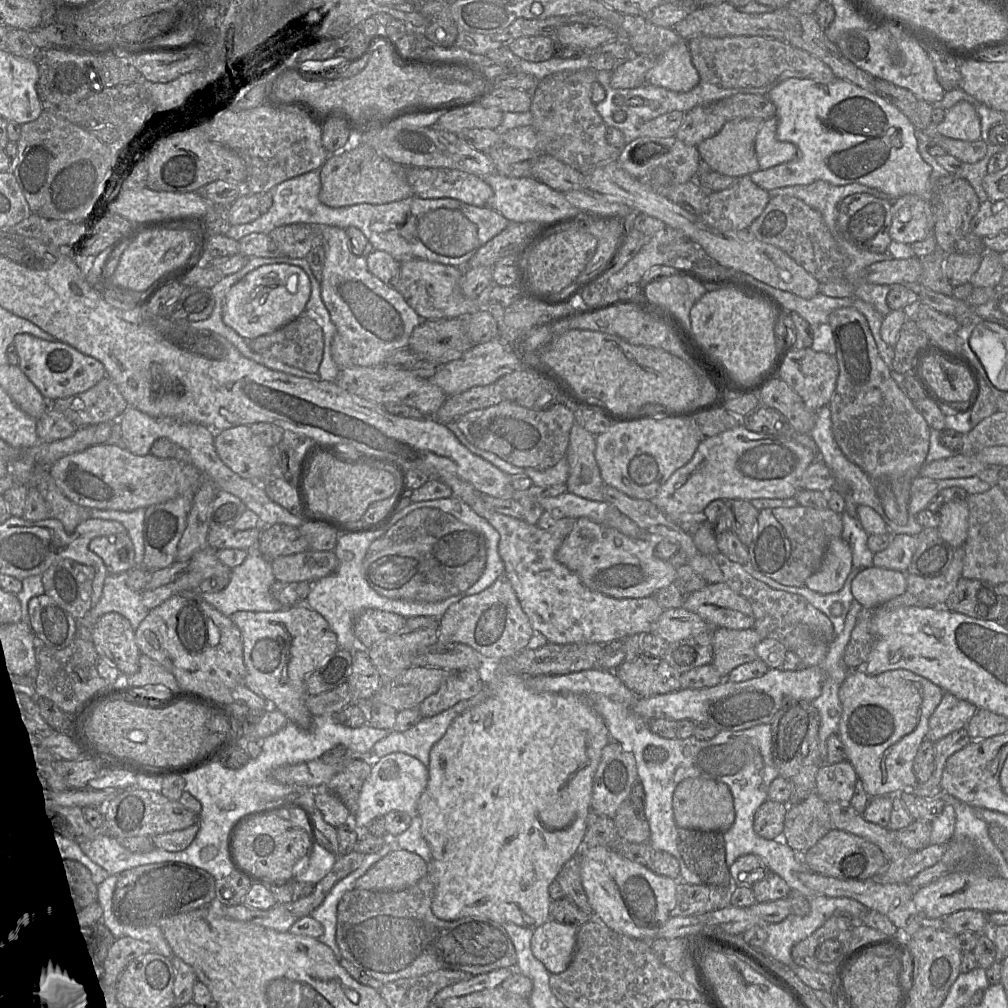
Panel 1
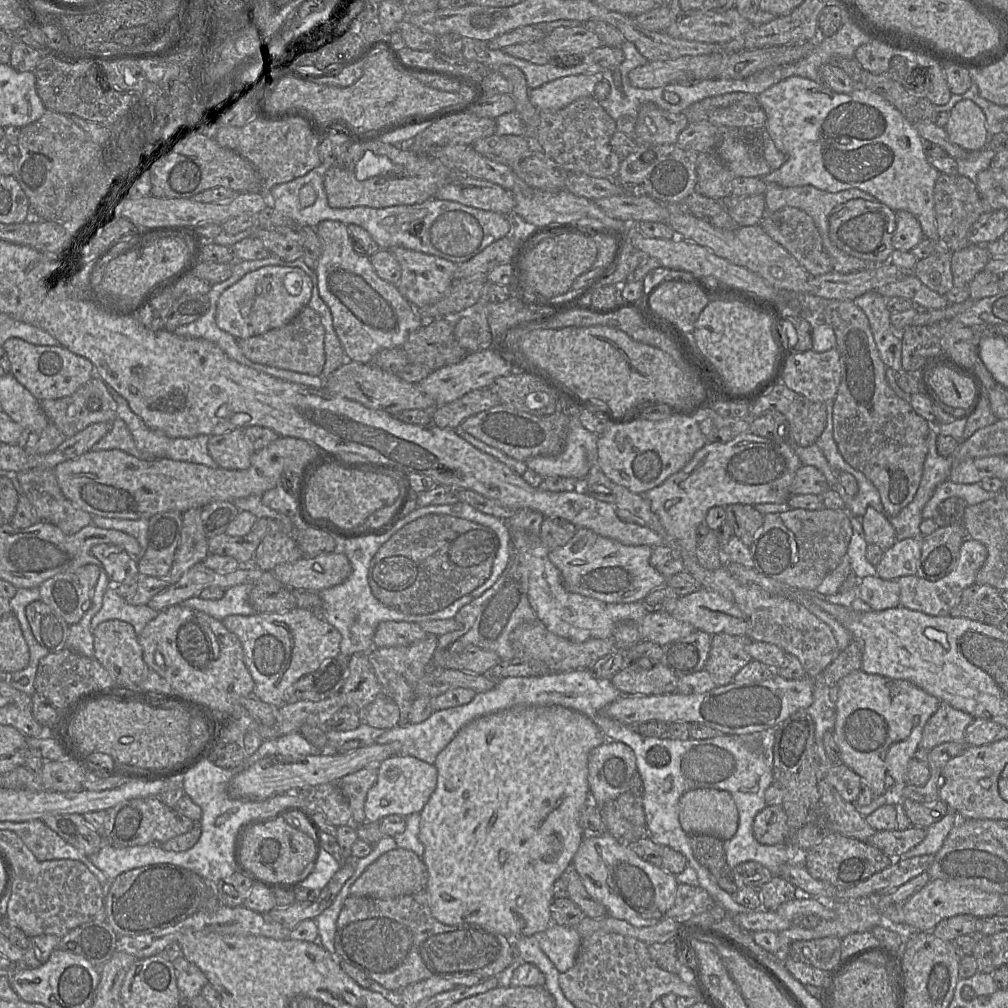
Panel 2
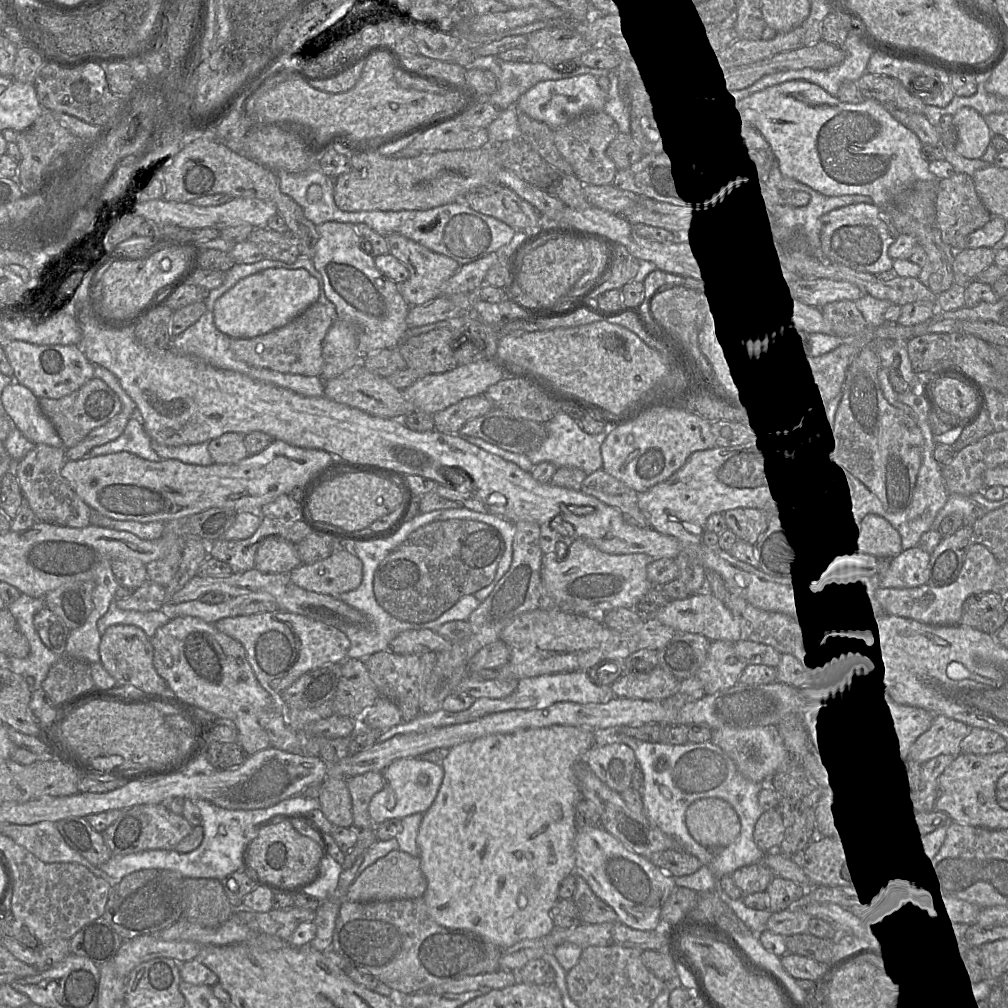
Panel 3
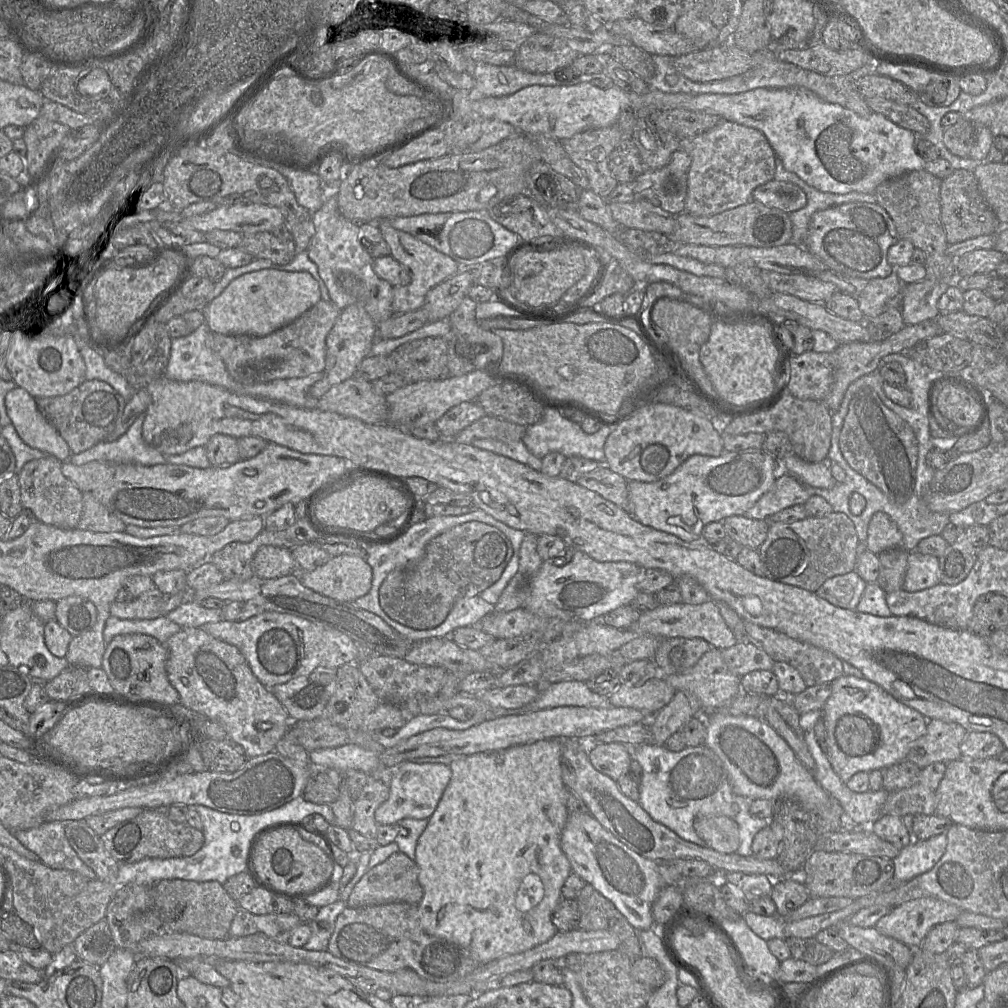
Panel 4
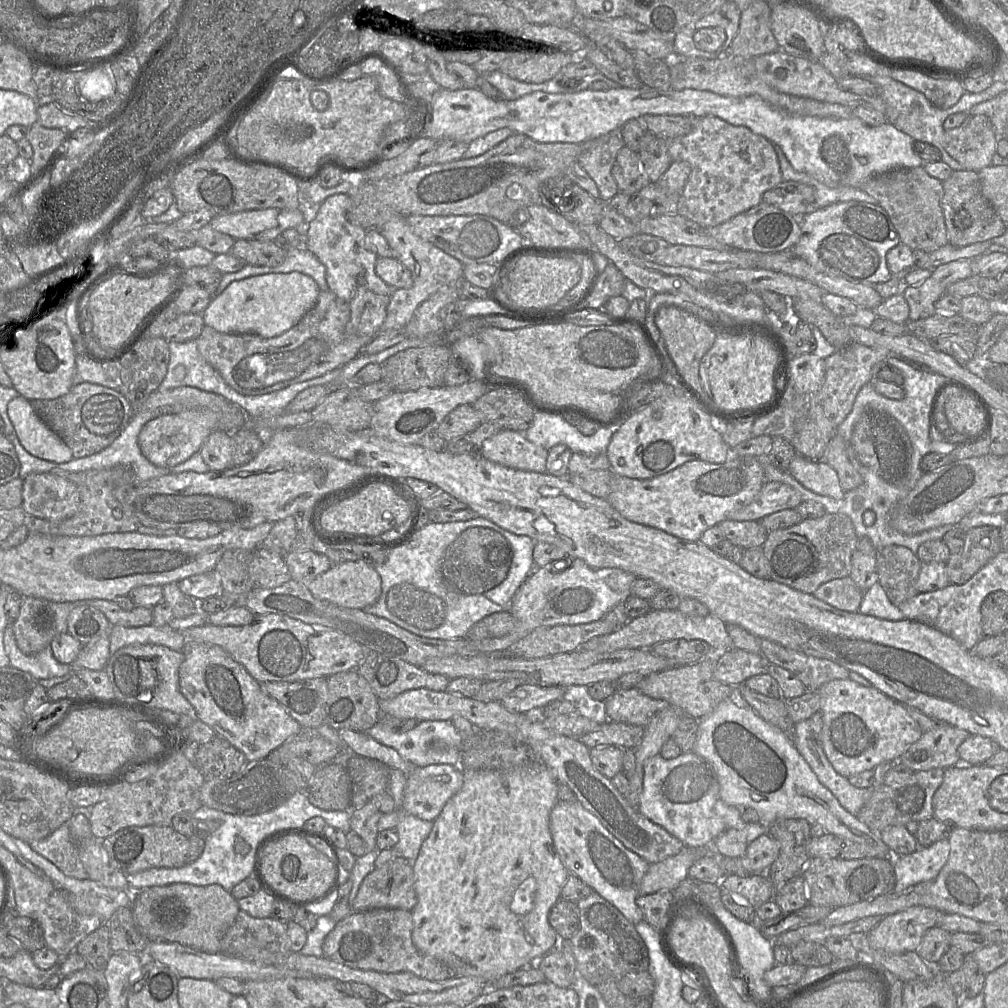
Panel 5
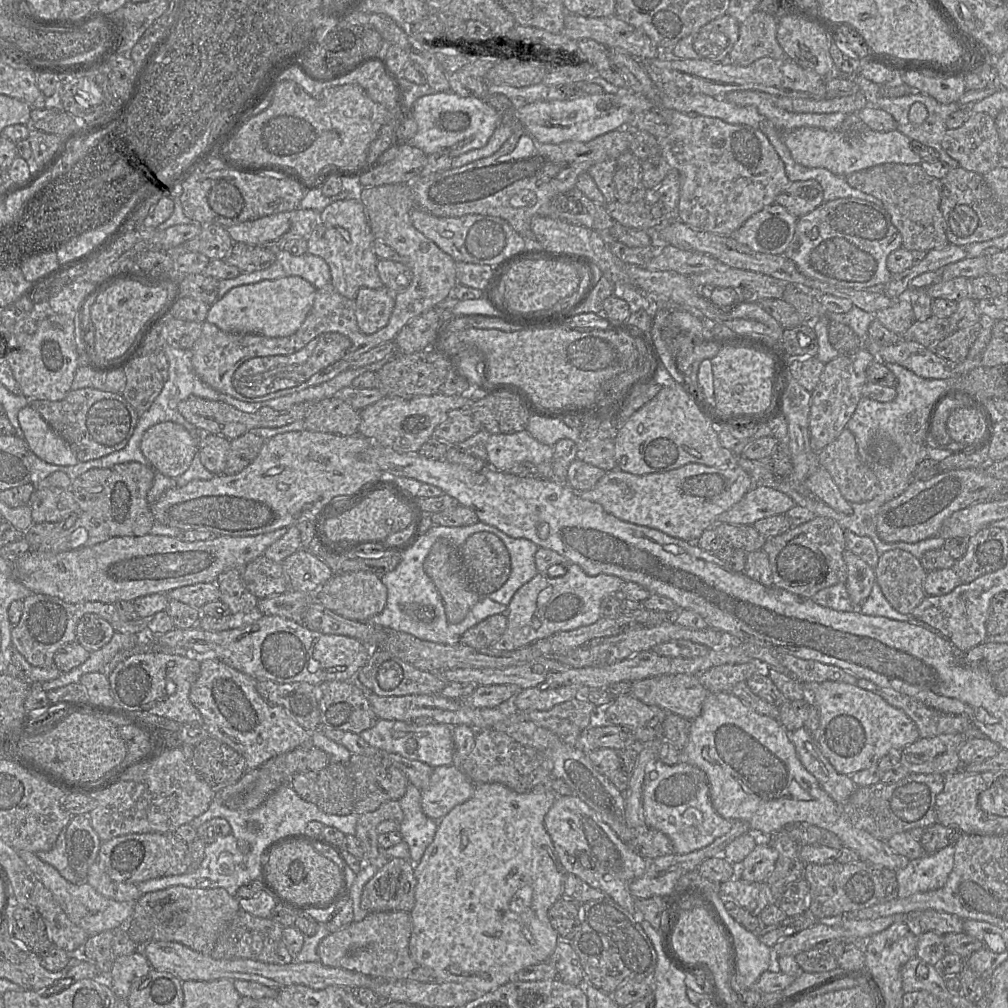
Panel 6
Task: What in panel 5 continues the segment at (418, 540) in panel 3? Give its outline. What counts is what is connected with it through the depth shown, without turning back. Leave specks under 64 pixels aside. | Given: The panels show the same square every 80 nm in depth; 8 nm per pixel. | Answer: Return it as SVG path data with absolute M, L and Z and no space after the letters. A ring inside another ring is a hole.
M471 527L446 548L441 571L447 585L455 591L464 595L482 595L505 580L512 559L512 547L503 535L489 528ZM410 583L393 586L386 604L392 614L419 629L434 629L446 616L446 605L441 598Z

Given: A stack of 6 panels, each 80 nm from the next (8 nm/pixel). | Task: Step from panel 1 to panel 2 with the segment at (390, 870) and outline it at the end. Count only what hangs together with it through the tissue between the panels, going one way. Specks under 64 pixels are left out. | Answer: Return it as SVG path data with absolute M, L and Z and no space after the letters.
M396 848L381 855L352 884L350 896L392 899L426 890L428 870L422 858L411 850Z

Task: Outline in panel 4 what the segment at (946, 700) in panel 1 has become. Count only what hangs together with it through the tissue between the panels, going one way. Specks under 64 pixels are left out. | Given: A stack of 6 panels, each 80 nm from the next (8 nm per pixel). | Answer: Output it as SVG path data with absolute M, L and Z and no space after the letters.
M929 720L926 733L911 744L906 760L921 769L936 762L958 760L962 757L961 743L968 733L960 724Z

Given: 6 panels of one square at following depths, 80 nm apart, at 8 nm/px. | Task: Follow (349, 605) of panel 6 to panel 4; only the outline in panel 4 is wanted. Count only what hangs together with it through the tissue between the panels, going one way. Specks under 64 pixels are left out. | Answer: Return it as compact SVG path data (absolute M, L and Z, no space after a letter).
M343 554L310 572L299 573L303 586L341 602L353 602L372 586L371 566L358 556Z

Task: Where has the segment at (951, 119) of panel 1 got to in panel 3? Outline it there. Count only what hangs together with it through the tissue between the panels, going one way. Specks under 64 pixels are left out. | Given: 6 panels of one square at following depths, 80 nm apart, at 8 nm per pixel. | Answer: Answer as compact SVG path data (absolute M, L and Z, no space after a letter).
M963 107L953 115L957 131L954 150L968 159L981 159L992 141L992 132L984 117L975 109Z

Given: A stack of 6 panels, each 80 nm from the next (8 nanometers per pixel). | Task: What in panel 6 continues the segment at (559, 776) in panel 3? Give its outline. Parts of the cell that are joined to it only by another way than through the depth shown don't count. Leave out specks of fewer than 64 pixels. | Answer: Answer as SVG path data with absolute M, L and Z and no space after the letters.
M499 783L475 784L473 796L455 806L438 821L434 839L414 869L417 885L415 906L410 912L412 933L409 944L412 959L419 965L433 970L436 983L455 982L462 984L467 989L487 993L511 981L512 977L520 970L547 961L555 951L561 938L550 923L548 911L563 895L567 873L560 863L552 839L545 829L544 817L556 798L557 795L550 786L544 791L517 793Z

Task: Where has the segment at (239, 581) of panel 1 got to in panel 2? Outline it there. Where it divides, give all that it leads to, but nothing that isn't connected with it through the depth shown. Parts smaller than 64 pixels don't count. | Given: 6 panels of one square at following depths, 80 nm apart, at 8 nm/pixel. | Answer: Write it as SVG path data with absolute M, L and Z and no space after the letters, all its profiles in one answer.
M233 586L225 590L224 596L219 600L205 600L197 596L184 600L181 605L204 612L219 621L230 615L254 615L257 612L249 602L249 593L253 586Z

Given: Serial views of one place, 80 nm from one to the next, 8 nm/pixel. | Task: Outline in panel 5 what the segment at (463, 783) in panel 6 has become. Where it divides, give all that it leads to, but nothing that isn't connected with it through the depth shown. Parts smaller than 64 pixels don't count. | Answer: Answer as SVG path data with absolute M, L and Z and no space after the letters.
M434 764L416 768L407 775L402 804L402 812L422 820L434 821L443 810L447 801L458 793L463 786L463 771L459 766Z

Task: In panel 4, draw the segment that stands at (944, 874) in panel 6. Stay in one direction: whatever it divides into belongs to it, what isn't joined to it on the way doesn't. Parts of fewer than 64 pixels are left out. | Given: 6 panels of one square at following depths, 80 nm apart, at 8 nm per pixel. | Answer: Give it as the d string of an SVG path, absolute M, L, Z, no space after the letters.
M941 833L927 840L913 840L893 859L894 879L906 883L928 872L944 855L946 847L947 833Z

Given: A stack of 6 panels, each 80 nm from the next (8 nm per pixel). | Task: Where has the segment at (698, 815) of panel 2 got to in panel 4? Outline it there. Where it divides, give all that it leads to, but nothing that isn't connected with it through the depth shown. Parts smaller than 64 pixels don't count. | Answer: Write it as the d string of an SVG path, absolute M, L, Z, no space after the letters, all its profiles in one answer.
M726 816L697 817L693 827L705 846L723 853L735 853L740 845L739 827Z

